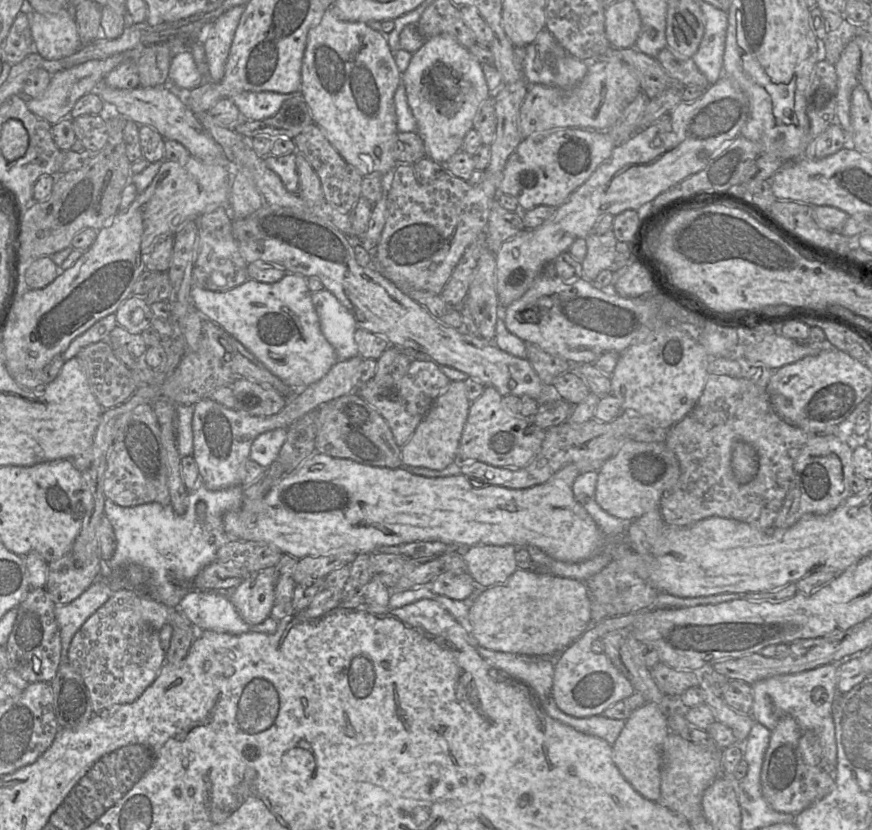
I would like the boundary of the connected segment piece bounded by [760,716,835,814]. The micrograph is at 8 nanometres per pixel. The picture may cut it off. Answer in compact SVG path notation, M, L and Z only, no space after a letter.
M791 716L782 717L771 731L761 770L762 794L769 806L782 813L797 814L828 795L835 787L833 770L806 764L799 749L803 731Z

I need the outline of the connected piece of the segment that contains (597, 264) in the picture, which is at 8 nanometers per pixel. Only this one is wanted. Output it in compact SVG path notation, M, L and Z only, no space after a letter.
M611 230L599 235L591 232L586 238L587 253L581 262L585 279L593 281L605 269L610 269L615 256L617 240Z

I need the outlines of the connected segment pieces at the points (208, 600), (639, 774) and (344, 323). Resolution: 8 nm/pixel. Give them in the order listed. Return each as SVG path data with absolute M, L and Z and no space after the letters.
M191 590L180 601L179 609L197 631L224 632L232 635L256 632L273 634L278 622L271 617L256 625L247 624L237 613L224 591Z
M646 702L632 711L612 745L612 760L624 779L645 799L657 802L660 797L662 747L670 730L658 706Z
M328 290L311 294L312 304L319 316L321 331L336 352L337 361L358 356L354 339L357 329L353 316Z

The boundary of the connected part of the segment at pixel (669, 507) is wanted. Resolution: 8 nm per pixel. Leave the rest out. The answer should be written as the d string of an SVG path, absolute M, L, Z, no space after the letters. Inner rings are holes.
M708 374L703 392L700 398L698 399L697 403L695 404L695 406L686 416L684 416L679 422L674 424L669 429L667 434L665 444L667 448L675 455L676 459L678 460L680 474L674 486L662 497L660 501L659 509L663 521L667 525L686 527L702 519L709 518L712 516L718 516L722 518L734 519L748 523L751 526L762 531L771 530L772 526L774 526L775 519L783 504L791 480L793 478L794 461L798 456L800 450L813 435L816 434L811 434L781 418L771 406L766 388L761 388L745 378L733 378L728 375L722 375L722 374ZM737 441L743 441L750 444L755 449L758 456L758 463L759 463L758 472L756 476L749 483L746 484L741 484L737 482L732 471L732 466L731 466L732 447L734 443Z

